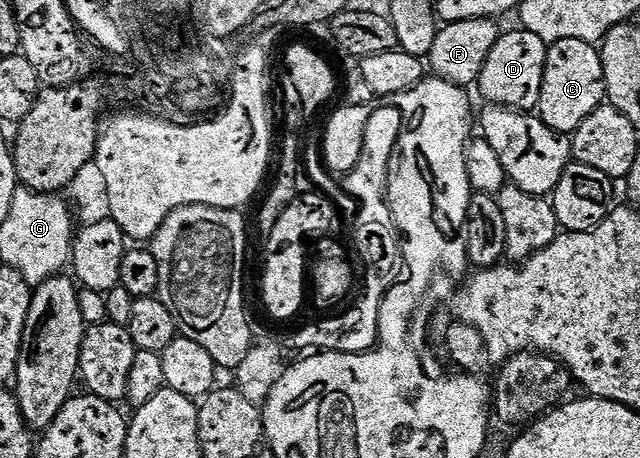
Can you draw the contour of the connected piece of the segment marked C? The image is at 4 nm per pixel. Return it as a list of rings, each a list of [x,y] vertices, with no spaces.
[[[564,38],[563,41],[548,45],[541,97],[536,111],[552,132],[571,134],[596,108],[601,107],[605,99],[601,53],[594,45],[576,38]]]

